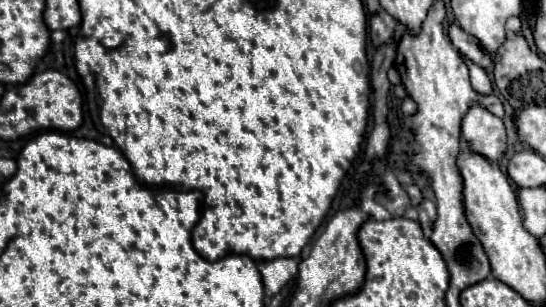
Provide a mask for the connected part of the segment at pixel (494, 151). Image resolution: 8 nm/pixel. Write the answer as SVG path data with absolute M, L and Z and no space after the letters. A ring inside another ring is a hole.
M480 105L470 107L462 121L462 139L468 141L468 147L496 163L506 153L506 127L504 121Z

